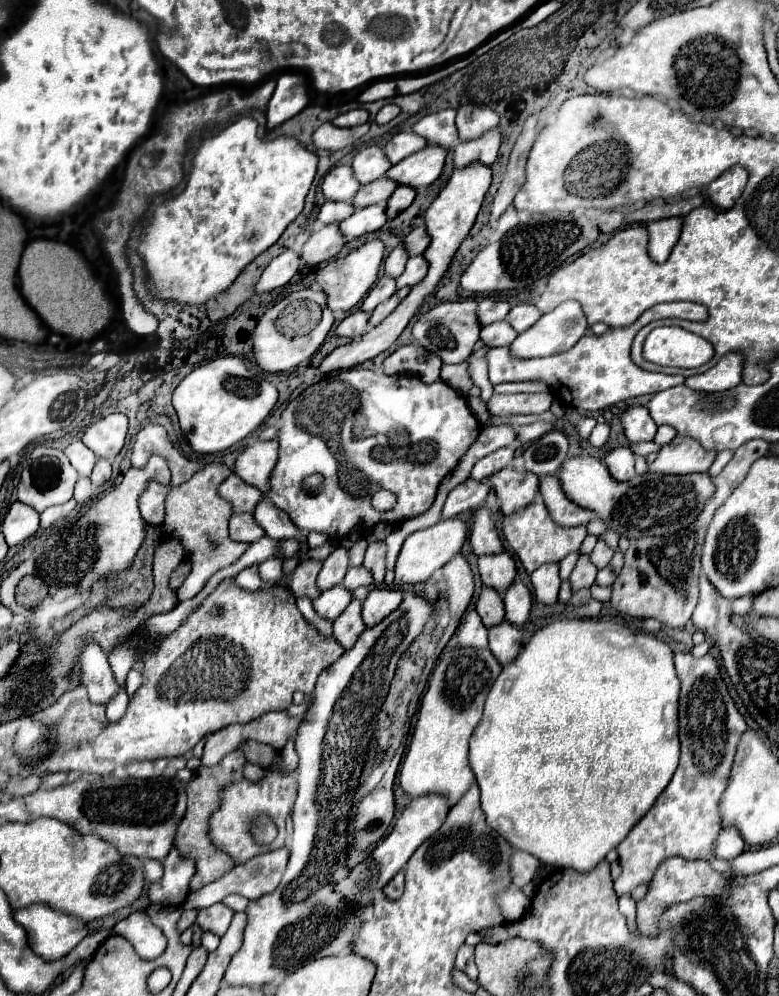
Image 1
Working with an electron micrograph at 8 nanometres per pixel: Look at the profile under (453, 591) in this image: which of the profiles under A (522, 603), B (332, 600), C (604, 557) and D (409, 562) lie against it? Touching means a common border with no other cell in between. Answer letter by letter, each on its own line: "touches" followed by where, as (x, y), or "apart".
A: apart
B: apart
C: apart
D: touches (449, 561)

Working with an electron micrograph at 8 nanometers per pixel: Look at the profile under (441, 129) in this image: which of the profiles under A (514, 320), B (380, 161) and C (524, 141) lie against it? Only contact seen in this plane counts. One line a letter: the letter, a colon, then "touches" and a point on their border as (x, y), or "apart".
A: apart
B: apart
C: apart

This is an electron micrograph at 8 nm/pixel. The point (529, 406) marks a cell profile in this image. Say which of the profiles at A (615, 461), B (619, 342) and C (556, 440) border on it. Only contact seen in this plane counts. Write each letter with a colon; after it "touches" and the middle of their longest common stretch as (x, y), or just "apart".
A: apart
B: touches (553, 394)
C: apart

